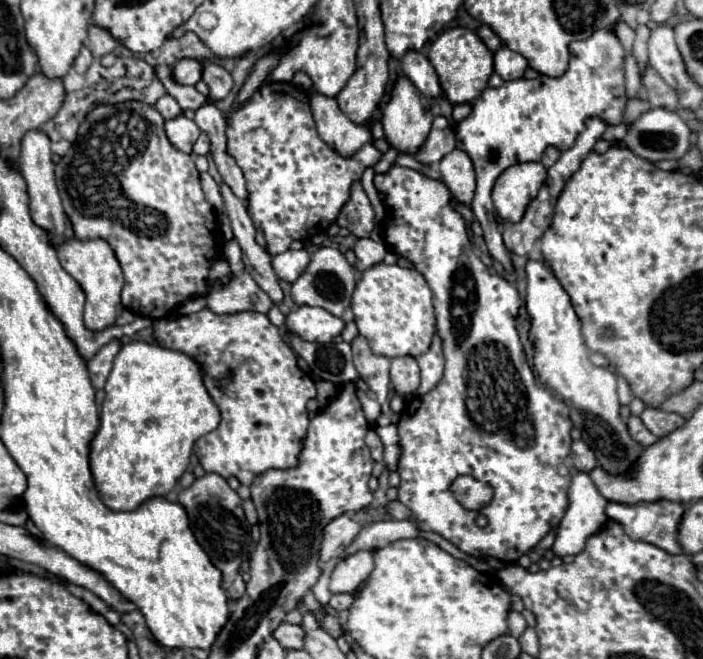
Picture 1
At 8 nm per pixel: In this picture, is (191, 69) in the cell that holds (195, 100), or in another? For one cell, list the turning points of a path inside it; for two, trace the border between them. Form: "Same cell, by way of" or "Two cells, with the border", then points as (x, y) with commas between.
Two cells, with the border (171, 75), (172, 78), (175, 80), (175, 83), (183, 85), (194, 85)

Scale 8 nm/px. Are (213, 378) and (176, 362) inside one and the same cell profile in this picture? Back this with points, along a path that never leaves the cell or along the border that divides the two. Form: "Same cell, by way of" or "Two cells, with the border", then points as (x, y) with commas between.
Two cells, with the border (156, 344), (162, 346), (162, 348), (168, 348), (168, 350), (183, 352), (186, 356), (190, 356), (195, 363), (199, 364), (204, 386), (217, 406)

